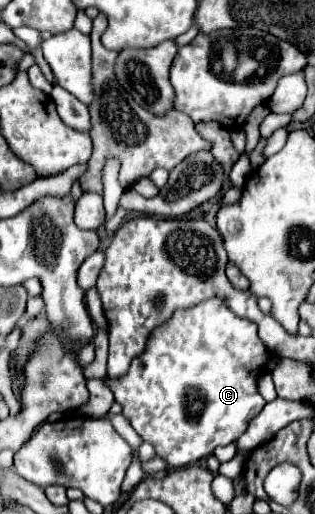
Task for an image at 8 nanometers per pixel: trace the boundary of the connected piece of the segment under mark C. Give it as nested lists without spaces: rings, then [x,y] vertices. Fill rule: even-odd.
[[[209,299],[209,301],[203,301],[203,303],[195,305],[195,307],[189,307],[189,309],[185,309],[185,311],[173,313],[173,316],[165,325],[159,325],[157,329],[153,329],[153,333],[149,335],[149,341],[145,343],[145,351],[143,351],[139,357],[133,359],[129,371],[127,371],[123,377],[117,377],[117,379],[113,379],[113,377],[103,377],[103,381],[105,381],[105,385],[113,391],[115,401],[123,407],[123,415],[129,419],[131,427],[143,437],[143,441],[151,443],[151,445],[155,447],[155,453],[157,453],[169,467],[185,467],[185,465],[189,465],[189,463],[199,461],[201,457],[209,457],[215,447],[237,441],[239,435],[243,435],[243,431],[247,429],[249,421],[255,419],[255,417],[261,413],[261,409],[263,409],[263,405],[265,405],[265,399],[261,397],[261,393],[259,393],[259,389],[257,389],[257,381],[259,374],[263,373],[263,371],[268,371],[267,362],[270,359],[271,351],[269,351],[269,349],[265,347],[265,343],[259,339],[259,335],[257,335],[257,325],[255,325],[253,321],[233,315],[229,309],[225,309],[225,305],[223,305],[221,299]],[[201,397],[203,397],[203,405],[201,405],[201,409],[195,409],[195,401],[201,401]]]

